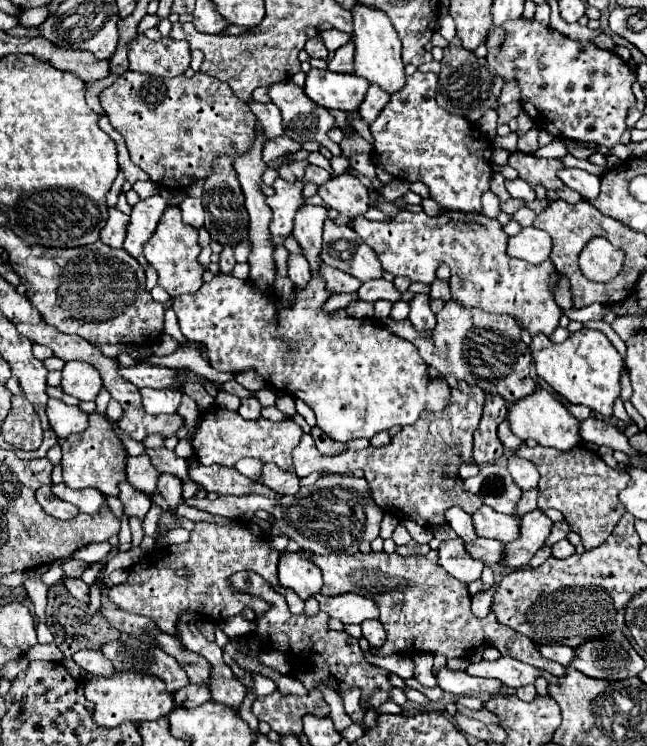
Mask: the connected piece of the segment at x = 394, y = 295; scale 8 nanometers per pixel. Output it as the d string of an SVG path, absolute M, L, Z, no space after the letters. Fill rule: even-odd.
M369 280L363 282L363 286L359 288L359 298L365 302L375 302L375 300L389 300L389 302L399 302L401 300L401 292L393 286L393 282L387 280Z

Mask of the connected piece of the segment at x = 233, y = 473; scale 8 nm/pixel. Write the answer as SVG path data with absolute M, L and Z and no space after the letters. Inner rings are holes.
M189 464L189 478L197 484L201 484L207 492L217 492L217 494L233 494L233 496L243 496L243 494L263 494L269 498L277 498L273 496L273 492L269 492L269 488L249 488L251 480L245 480L245 476L241 476L235 468L227 468L221 464L213 464L213 466L203 466L203 464Z

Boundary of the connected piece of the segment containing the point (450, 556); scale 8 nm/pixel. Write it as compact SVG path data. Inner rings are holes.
M455 538L449 542L443 542L439 546L439 564L457 580L461 582L473 582L481 578L483 566L479 560L469 560L469 556L465 556L465 548L461 548L463 540Z

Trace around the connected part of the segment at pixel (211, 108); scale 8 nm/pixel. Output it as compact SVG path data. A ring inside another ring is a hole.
M127 70L109 88L105 88L99 98L105 114L111 120L111 126L123 134L133 164L147 172L151 182L161 188L173 186L175 190L185 190L193 182L205 180L205 176L209 176L213 158L221 154L237 158L241 152L247 152L253 146L257 118L249 106L233 94L229 84L205 76L203 72L197 72L193 78L157 78Z

